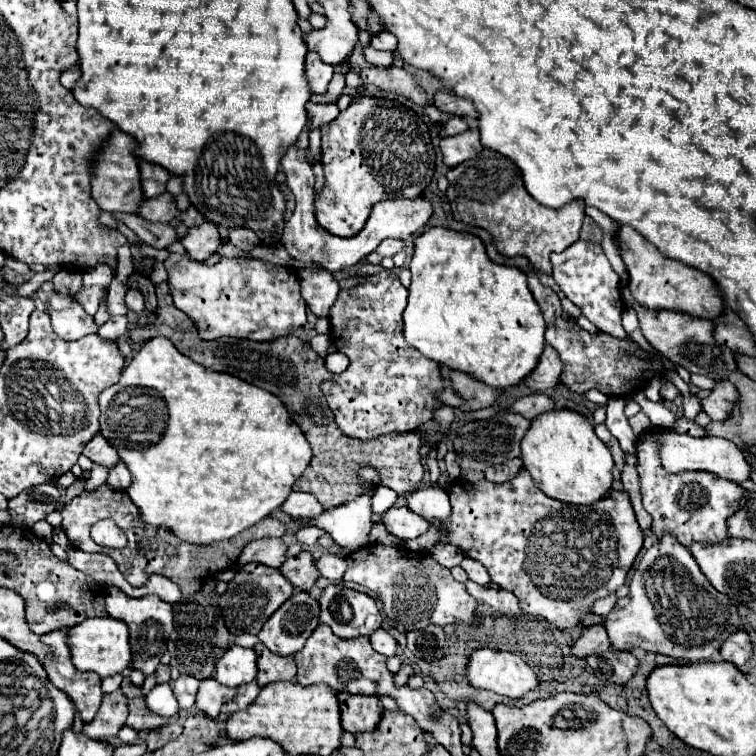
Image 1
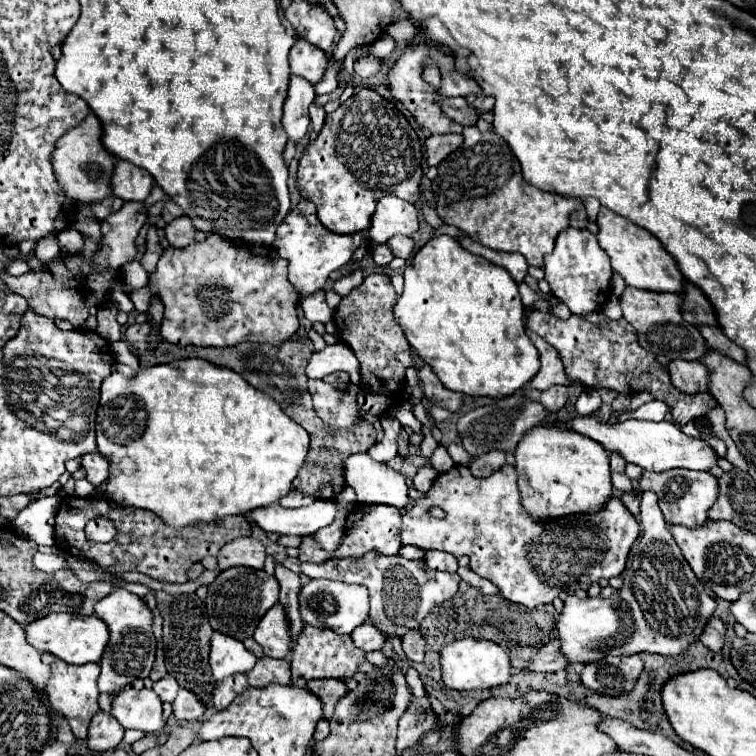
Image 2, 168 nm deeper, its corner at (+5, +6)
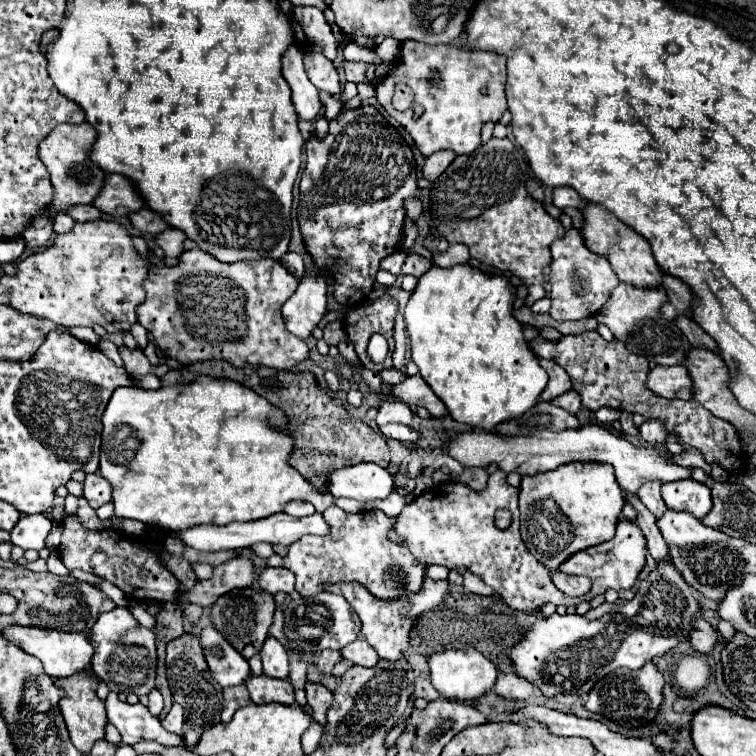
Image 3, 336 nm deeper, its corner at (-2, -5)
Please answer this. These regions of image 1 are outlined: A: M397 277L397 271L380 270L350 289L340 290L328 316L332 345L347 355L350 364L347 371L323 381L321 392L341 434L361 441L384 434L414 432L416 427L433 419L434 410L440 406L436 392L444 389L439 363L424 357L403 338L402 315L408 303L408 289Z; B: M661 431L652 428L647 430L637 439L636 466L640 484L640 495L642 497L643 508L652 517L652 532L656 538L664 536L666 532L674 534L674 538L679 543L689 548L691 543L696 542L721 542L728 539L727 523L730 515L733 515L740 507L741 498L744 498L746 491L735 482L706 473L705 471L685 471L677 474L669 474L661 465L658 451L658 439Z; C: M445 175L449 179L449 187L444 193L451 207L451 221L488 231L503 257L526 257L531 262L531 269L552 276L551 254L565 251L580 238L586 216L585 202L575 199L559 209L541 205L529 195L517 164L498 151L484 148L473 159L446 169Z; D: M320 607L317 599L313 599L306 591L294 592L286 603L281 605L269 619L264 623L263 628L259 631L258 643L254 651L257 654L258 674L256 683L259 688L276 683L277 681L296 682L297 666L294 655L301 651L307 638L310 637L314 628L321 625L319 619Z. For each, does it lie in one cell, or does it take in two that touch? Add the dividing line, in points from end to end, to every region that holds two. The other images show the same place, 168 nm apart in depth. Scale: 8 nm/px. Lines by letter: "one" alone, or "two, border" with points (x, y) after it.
A: one
B: one
C: one
D: two, border (260, 643), (262, 642), (277, 654), (293, 656)

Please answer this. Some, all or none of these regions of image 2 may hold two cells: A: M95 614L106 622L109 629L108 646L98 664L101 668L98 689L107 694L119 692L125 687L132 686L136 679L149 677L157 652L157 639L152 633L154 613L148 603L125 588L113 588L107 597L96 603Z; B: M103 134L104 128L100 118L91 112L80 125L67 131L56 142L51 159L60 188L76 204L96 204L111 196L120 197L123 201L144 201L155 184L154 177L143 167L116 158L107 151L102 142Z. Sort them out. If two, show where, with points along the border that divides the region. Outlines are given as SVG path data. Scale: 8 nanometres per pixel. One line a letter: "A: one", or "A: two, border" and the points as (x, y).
A: one
B: two, border (117, 158), (111, 177), (113, 195)

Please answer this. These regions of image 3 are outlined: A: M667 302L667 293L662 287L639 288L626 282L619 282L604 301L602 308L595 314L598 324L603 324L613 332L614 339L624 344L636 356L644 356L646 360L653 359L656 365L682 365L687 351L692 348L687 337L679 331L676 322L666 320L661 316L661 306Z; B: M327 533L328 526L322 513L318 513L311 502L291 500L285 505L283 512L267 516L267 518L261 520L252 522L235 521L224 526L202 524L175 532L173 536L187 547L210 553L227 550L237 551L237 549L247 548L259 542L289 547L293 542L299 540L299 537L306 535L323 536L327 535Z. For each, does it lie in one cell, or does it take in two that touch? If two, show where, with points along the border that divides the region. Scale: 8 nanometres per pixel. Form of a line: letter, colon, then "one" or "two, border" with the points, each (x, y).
A: one
B: two, border (284, 510), (295, 517), (301, 517), (315, 511)

